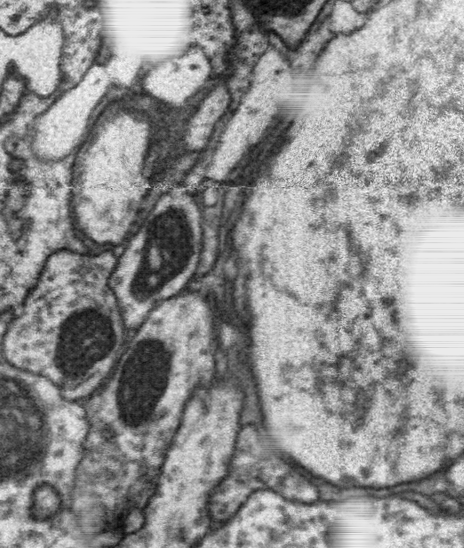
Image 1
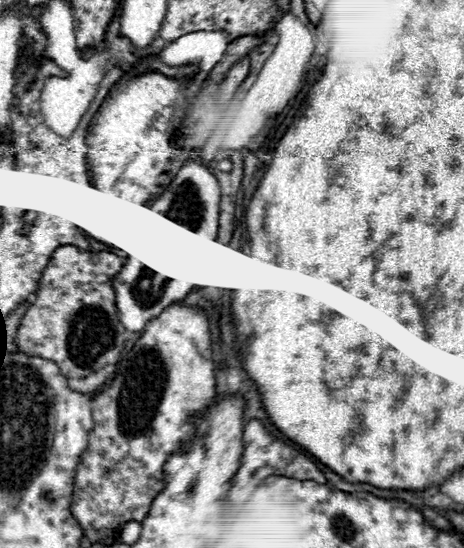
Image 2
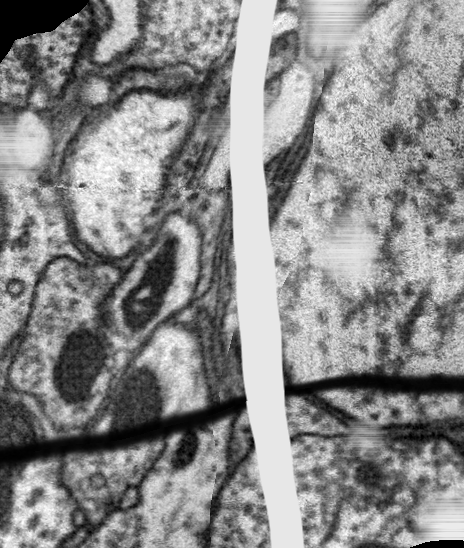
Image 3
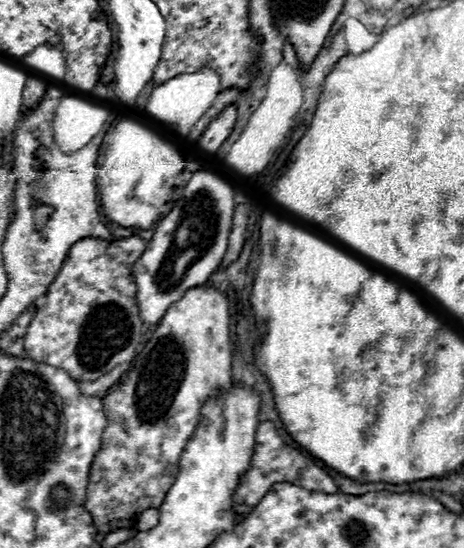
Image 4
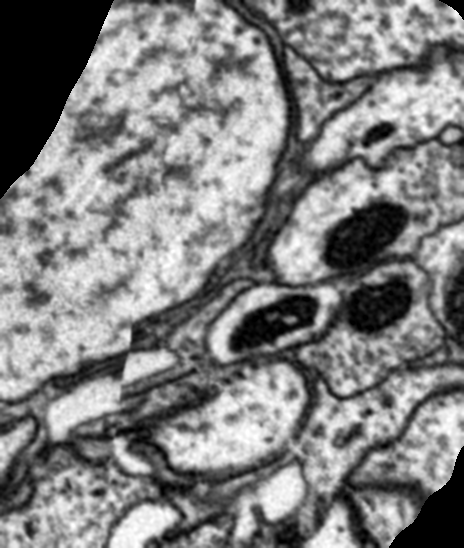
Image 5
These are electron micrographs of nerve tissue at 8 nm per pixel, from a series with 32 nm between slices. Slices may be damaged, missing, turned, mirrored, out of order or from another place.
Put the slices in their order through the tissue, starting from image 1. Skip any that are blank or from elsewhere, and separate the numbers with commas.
1, 4, 2, 5, 3

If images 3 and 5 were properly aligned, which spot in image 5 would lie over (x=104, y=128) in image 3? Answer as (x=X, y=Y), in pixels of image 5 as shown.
(x=223, y=464)

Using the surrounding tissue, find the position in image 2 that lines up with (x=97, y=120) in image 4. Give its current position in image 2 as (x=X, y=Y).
(x=88, y=104)

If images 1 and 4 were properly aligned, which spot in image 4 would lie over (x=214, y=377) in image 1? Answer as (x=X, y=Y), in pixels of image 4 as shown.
(x=233, y=373)

